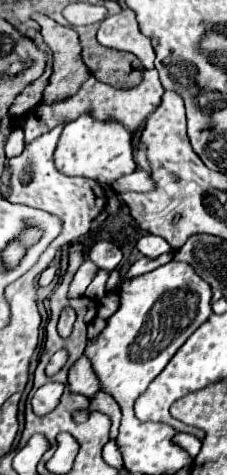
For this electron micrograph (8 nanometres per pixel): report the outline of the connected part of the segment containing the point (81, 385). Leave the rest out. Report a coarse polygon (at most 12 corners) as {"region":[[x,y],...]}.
{"region":[[86,356],[68,370],[68,388],[88,398],[98,378]]}

